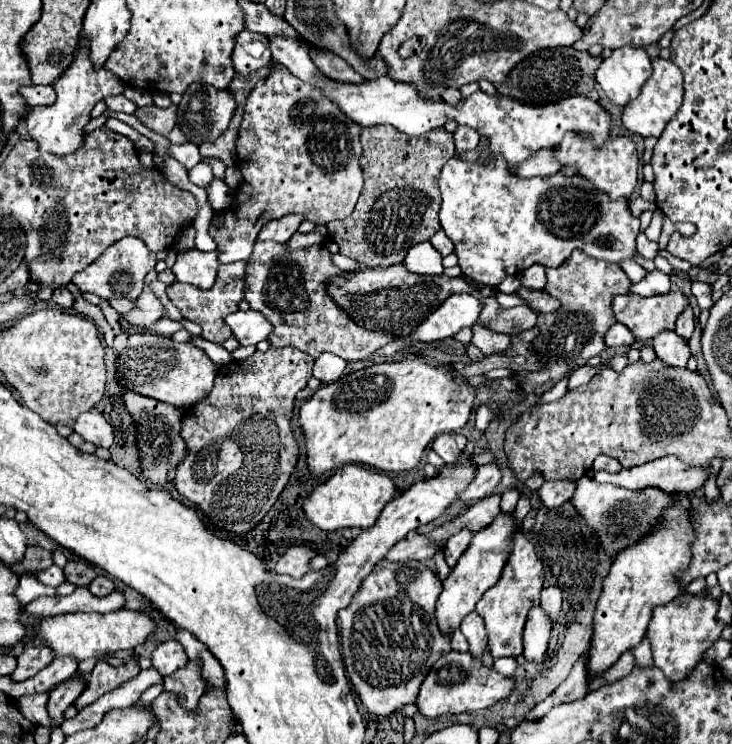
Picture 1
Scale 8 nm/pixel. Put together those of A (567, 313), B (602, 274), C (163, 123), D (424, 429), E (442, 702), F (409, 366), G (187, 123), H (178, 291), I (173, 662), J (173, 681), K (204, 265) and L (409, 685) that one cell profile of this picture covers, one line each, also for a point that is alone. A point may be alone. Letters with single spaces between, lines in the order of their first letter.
A B
C
D F
E
G
H
I
J
K
L

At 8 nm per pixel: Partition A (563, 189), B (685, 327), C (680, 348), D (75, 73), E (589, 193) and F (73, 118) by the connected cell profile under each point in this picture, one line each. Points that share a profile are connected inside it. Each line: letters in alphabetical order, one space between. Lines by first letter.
A E
B
C
D F

